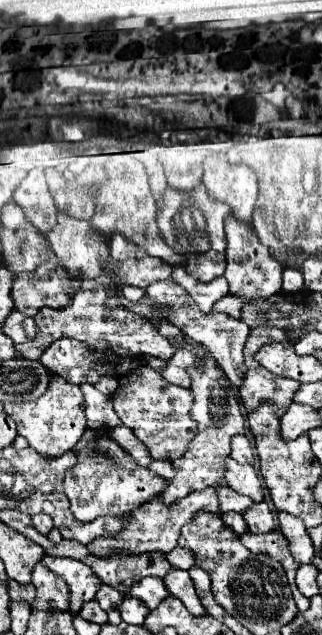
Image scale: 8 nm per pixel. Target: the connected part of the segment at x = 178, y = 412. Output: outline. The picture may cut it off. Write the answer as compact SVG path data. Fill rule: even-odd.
M140 365L130 375L118 379L118 389L112 395L114 411L120 421L134 431L134 435L148 447L152 459L180 459L188 449L188 443L196 437L198 425L190 417L192 391L168 383L148 365Z

